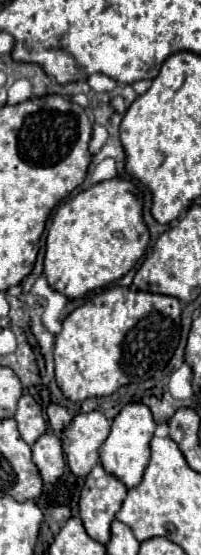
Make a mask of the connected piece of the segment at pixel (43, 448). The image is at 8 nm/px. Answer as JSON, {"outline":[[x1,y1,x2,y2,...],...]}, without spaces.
{"outline":[[55,433,41,435,33,443,31,451,33,451,33,463,37,465,43,483,55,483,63,475,63,469,65,469,63,449,57,435]]}

